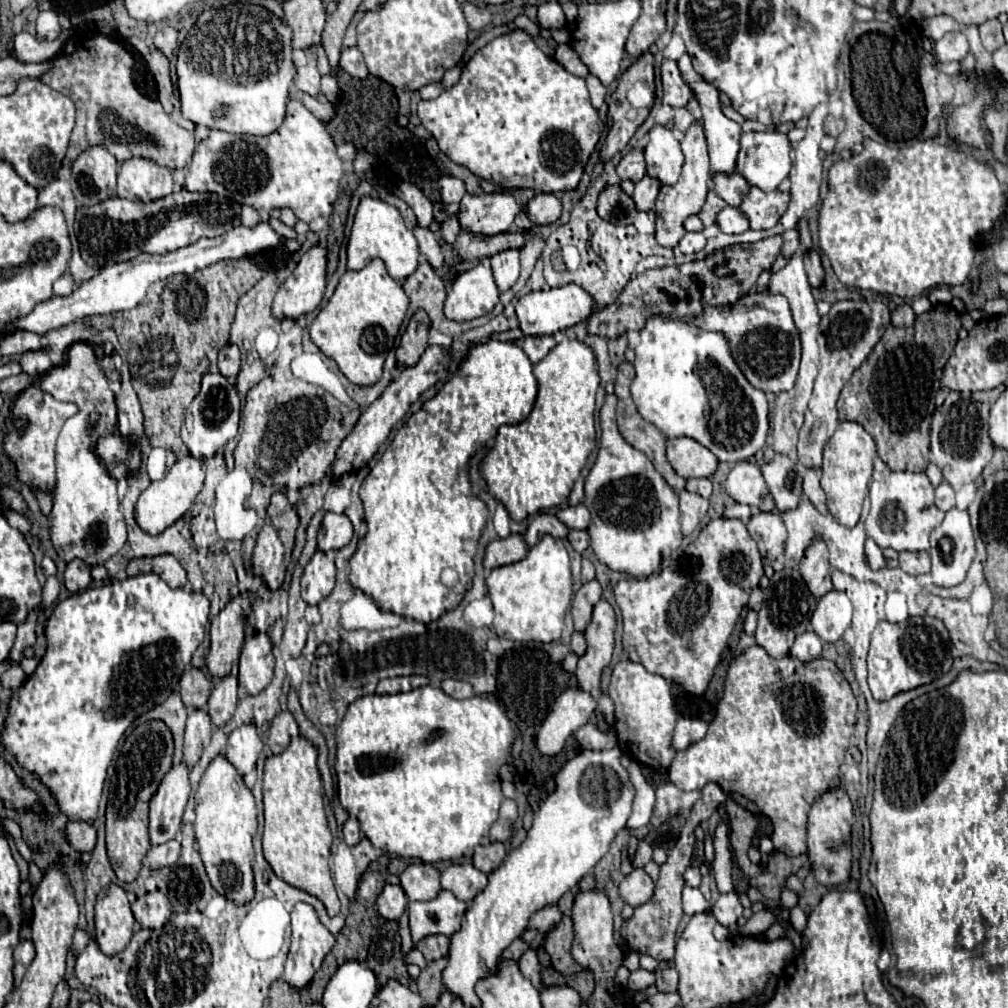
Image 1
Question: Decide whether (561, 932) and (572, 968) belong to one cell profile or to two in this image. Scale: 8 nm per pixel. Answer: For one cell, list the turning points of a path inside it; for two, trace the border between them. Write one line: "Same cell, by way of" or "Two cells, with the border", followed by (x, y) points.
Same cell, by way of (571, 966)

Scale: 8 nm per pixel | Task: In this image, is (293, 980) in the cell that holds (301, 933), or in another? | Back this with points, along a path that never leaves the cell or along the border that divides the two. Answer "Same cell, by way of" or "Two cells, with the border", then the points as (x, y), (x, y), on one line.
Same cell, by way of (308, 946), (301, 970)

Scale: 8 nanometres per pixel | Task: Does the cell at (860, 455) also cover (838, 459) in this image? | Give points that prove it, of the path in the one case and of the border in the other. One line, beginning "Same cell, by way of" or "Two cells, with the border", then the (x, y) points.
Same cell, by way of (861, 458)

